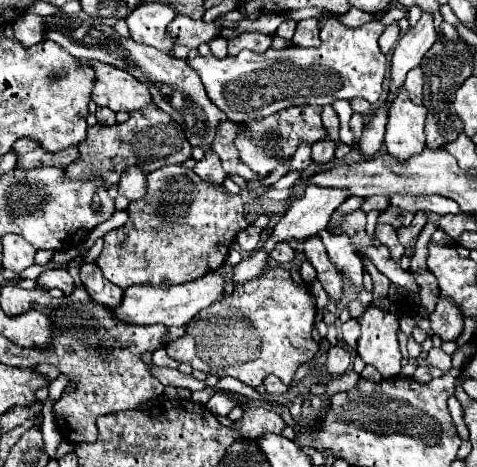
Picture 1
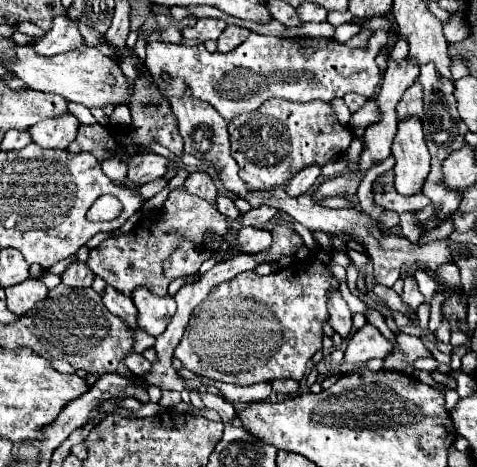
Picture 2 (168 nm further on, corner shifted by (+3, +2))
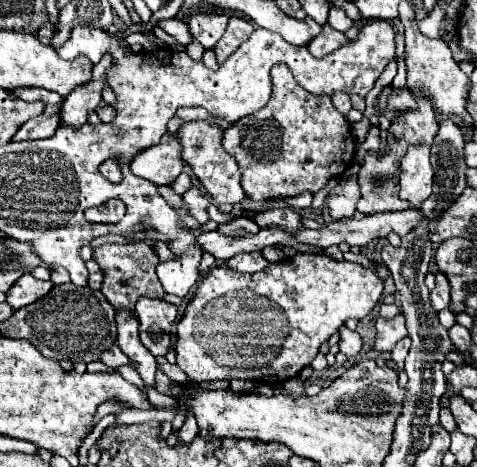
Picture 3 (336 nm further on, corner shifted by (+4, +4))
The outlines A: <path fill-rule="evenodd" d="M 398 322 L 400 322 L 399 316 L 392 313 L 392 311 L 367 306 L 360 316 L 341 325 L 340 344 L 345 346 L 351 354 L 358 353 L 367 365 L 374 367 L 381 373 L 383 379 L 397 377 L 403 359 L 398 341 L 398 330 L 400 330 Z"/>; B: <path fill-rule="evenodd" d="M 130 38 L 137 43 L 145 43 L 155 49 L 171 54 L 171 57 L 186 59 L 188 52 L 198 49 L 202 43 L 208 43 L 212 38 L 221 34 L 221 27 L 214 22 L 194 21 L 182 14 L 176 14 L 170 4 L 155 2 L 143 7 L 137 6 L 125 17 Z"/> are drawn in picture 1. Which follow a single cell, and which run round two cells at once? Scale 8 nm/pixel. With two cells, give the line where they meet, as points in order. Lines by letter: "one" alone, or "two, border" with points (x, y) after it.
A: two, border (355, 318), (359, 329), (356, 339), (357, 352)
B: two, border (176, 14), (165, 26), (166, 33), (172, 42), (171, 53)

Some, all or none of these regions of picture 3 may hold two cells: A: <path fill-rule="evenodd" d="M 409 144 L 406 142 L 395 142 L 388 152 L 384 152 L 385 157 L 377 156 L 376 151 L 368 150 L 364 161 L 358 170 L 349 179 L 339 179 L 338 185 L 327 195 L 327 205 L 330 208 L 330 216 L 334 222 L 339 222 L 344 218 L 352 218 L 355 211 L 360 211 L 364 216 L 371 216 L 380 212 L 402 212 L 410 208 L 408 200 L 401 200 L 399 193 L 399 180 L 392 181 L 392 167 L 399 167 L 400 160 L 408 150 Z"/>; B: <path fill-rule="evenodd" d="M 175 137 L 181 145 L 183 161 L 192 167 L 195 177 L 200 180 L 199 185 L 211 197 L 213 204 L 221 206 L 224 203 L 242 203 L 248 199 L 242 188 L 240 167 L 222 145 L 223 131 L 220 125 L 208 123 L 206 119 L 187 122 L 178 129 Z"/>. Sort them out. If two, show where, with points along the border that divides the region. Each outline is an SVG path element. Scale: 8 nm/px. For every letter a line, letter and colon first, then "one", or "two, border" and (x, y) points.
A: two, border (355, 172), (360, 192), (355, 202), (357, 209)
B: one

